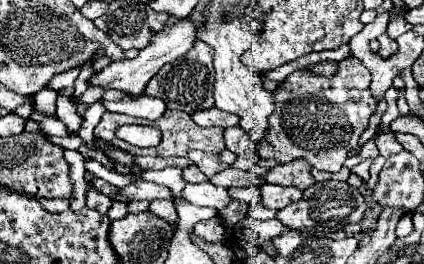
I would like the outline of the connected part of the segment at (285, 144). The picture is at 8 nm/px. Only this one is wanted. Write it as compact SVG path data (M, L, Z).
M345 59L339 75L331 79L315 79L315 75L299 75L295 71L273 93L277 111L271 115L271 139L259 147L259 157L279 163L307 159L313 167L337 173L349 151L359 149L359 137L369 125L369 117L377 109L377 99L369 91L371 73L359 59Z

